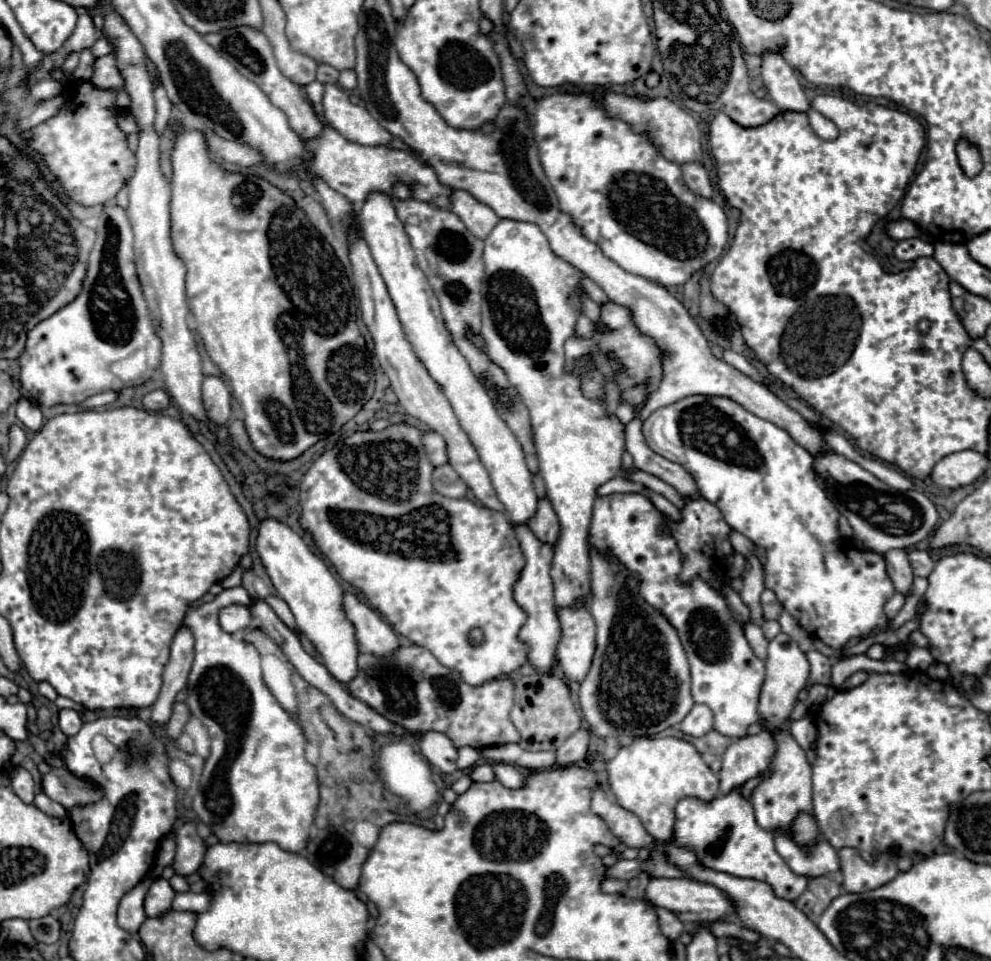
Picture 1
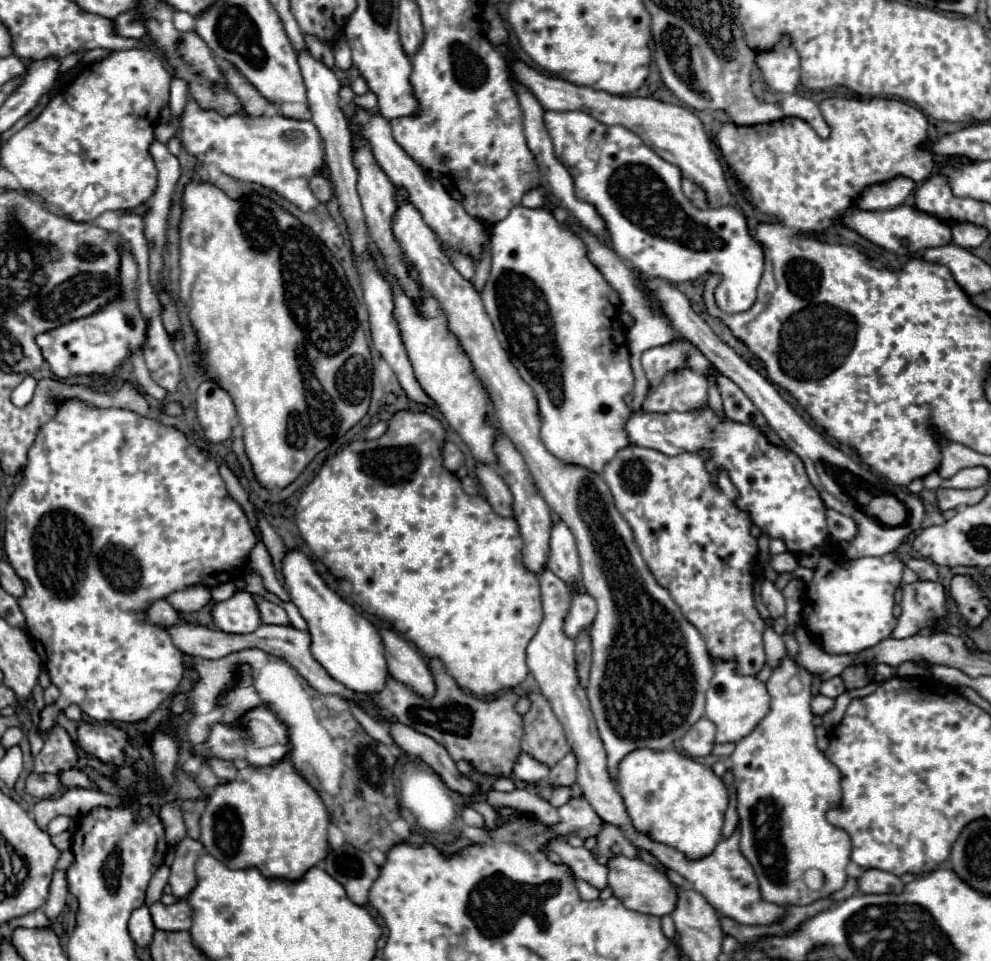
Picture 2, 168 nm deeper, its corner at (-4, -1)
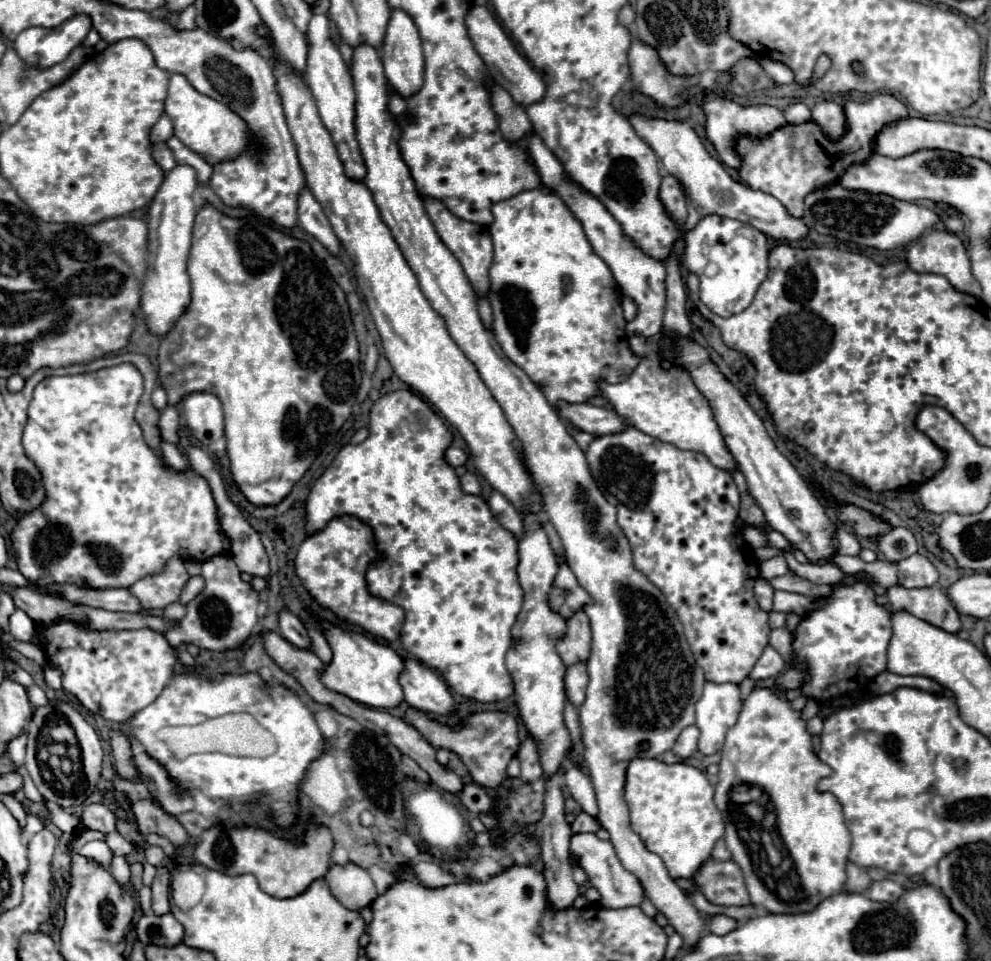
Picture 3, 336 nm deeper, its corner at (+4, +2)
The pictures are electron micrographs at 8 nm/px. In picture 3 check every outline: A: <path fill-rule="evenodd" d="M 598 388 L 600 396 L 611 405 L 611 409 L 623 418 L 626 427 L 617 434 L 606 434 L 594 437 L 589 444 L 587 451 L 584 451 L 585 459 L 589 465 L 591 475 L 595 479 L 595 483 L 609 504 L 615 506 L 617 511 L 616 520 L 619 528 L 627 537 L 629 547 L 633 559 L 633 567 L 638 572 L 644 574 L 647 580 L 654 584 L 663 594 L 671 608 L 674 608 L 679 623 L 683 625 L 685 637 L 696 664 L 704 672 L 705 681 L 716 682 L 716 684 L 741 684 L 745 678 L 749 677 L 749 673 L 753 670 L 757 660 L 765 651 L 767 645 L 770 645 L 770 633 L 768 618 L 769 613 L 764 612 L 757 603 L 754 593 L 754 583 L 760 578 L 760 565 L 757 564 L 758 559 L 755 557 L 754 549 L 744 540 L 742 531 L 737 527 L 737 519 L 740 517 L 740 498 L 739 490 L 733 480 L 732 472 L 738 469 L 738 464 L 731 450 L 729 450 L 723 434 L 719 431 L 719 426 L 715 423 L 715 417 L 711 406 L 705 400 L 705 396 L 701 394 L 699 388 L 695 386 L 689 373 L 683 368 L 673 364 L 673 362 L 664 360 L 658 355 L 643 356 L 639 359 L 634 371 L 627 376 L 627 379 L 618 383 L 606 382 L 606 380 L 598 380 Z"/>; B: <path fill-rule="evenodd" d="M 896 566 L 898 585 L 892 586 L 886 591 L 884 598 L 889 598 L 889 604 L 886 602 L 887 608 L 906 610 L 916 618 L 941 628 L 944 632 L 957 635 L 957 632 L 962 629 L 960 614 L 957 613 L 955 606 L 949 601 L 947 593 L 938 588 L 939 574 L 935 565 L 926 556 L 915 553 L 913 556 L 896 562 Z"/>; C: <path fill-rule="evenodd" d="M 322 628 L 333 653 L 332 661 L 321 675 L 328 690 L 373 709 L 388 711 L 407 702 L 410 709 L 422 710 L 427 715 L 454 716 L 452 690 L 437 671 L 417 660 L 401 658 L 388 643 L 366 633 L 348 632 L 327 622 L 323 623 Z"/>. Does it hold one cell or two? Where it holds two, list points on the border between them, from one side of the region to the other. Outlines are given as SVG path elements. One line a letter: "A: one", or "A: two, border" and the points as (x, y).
A: two, border (626, 427), (636, 427), (680, 449), (698, 451), (714, 465), (731, 473)
B: two, border (898, 585), (900, 584), (907, 588), (936, 585)
C: two, border (404, 659), (404, 668), (399, 676), (404, 701)

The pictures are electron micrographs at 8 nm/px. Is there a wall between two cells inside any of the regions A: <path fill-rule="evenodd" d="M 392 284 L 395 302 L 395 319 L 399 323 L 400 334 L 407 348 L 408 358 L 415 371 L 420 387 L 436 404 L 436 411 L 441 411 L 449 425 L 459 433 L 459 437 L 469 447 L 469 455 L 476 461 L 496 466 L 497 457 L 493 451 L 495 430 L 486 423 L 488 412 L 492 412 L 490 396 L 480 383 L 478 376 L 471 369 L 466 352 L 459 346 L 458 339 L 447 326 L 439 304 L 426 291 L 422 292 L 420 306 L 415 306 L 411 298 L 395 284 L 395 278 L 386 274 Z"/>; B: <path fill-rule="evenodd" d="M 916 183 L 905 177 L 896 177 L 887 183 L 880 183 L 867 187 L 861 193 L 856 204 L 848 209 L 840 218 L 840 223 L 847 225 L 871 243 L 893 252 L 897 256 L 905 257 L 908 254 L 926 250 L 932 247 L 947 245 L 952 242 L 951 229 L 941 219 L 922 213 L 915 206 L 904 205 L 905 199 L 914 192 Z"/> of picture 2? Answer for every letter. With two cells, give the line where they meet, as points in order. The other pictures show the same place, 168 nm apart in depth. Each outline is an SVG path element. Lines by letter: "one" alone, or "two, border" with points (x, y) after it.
A: one
B: two, border (902, 204), (882, 210), (866, 210), (855, 206)

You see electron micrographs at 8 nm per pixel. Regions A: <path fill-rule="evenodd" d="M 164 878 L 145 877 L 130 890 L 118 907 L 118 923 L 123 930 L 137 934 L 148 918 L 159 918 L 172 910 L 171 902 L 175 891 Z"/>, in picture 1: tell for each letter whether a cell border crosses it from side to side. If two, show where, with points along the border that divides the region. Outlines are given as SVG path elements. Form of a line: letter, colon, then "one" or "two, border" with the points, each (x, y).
A: two, border (153, 878), (143, 900), (144, 913), (148, 917)

